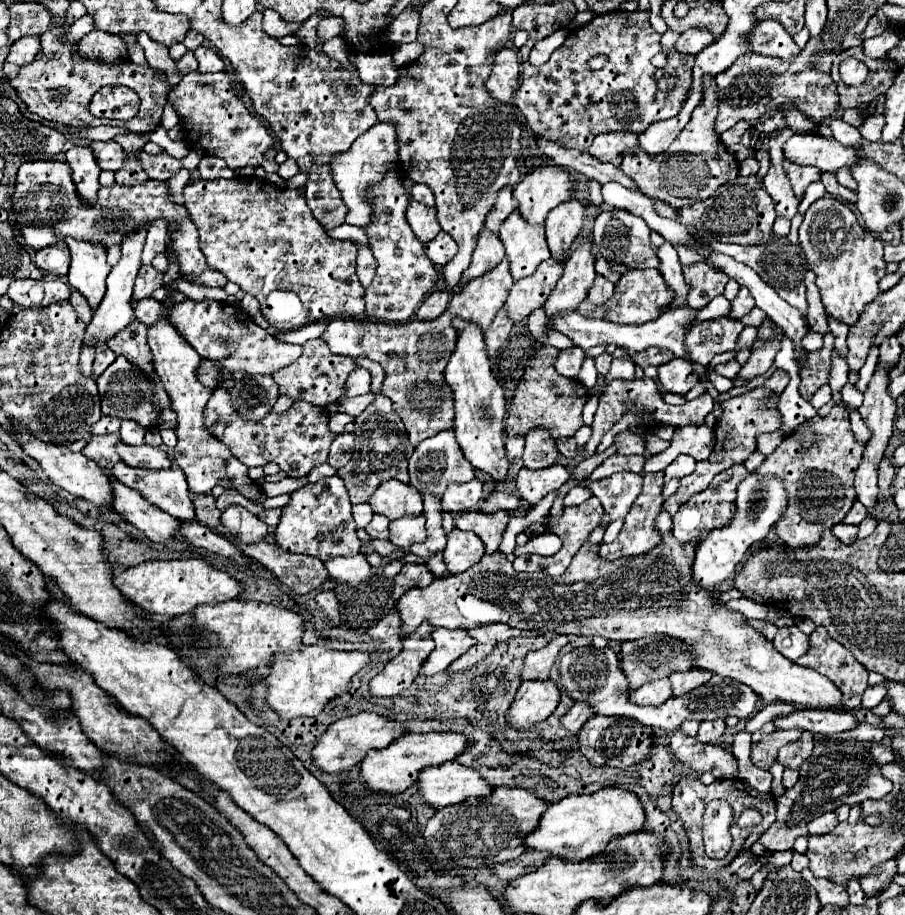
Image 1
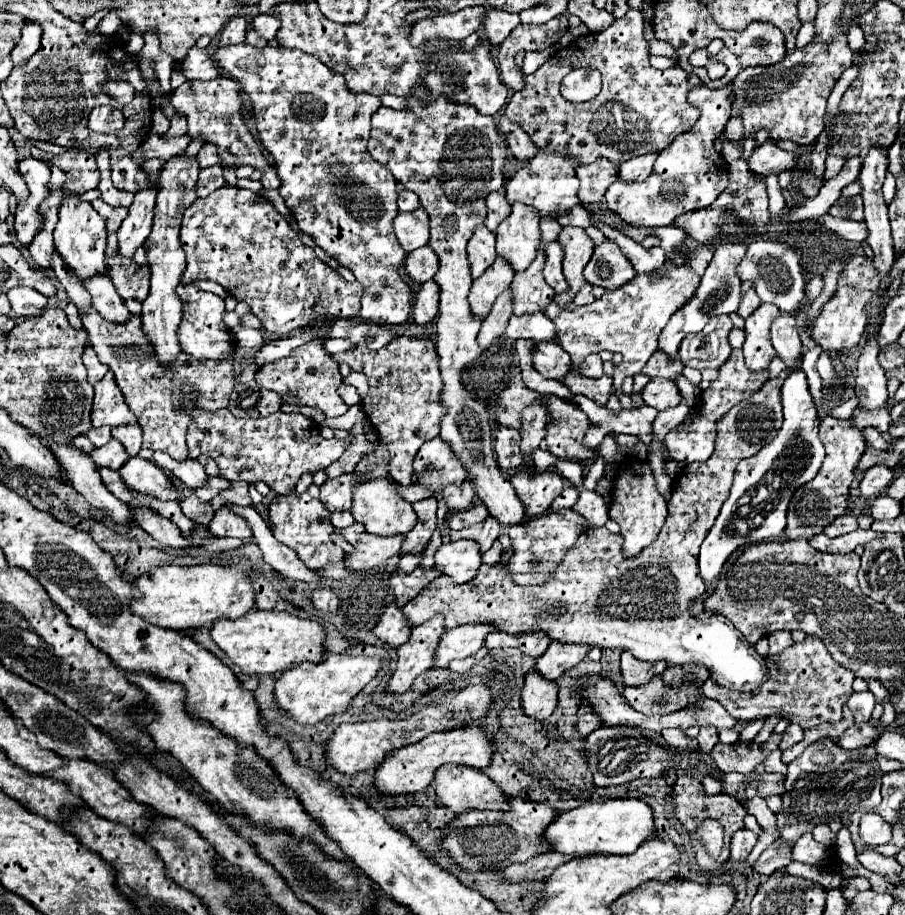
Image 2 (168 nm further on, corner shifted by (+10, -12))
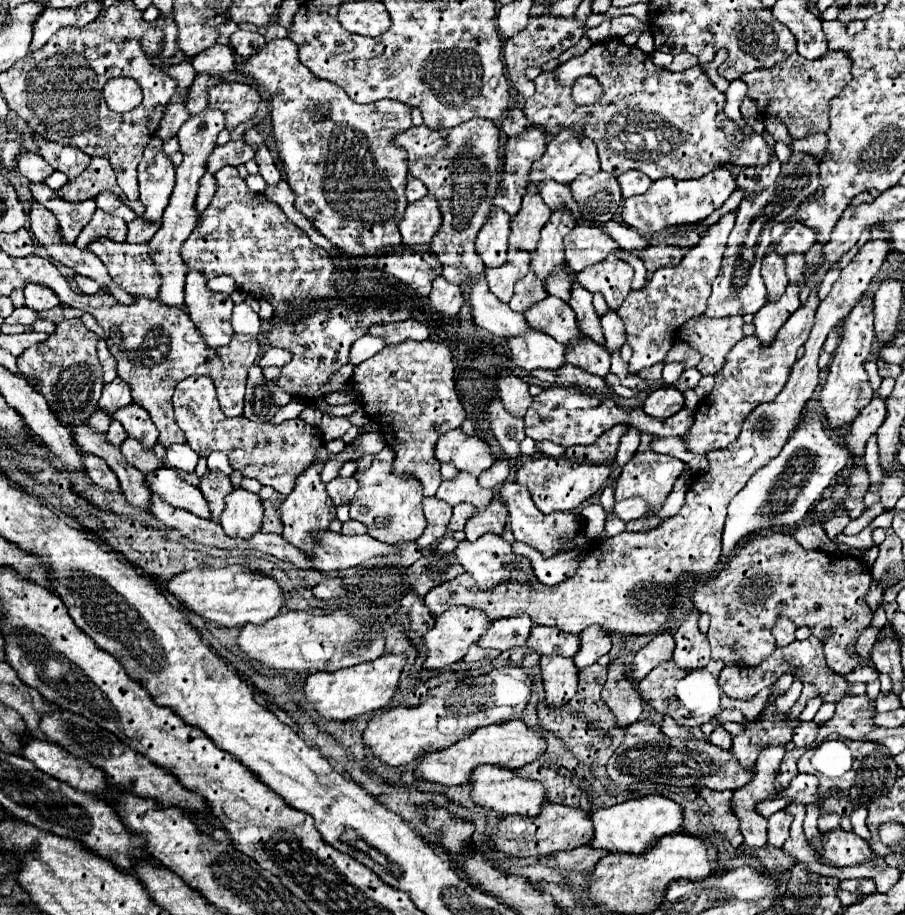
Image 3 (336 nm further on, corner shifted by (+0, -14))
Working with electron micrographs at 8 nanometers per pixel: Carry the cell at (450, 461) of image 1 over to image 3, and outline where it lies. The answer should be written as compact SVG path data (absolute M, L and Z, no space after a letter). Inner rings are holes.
M456 428L438 438L436 460L440 464L454 464L460 472L468 472L478 478L482 470L492 466L494 454L484 440L466 436L460 428Z

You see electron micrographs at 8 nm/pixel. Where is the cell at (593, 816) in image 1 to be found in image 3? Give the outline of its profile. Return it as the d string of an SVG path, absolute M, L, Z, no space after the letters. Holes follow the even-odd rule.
M644 796L638 800L628 800L610 808L602 808L590 814L594 826L592 848L602 848L618 854L642 854L658 838L674 834L682 828L682 808L664 796Z

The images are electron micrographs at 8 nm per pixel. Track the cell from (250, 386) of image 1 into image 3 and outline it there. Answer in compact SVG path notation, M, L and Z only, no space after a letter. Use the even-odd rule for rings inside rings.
M252 366L248 370L246 382L246 398L244 398L244 416L252 422L270 422L274 414L290 402L286 392L274 388L274 382L262 376L260 366Z

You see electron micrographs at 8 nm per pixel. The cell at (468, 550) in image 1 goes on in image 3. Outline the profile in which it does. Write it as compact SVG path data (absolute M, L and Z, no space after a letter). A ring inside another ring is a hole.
M492 534L476 542L462 540L452 554L482 590L494 588L498 580L508 580L512 574L512 562L516 558L510 544Z

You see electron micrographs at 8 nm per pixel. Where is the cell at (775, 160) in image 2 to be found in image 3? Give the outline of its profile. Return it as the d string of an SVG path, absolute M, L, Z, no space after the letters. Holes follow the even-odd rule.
M618 38L598 42L556 70L542 72L534 84L536 94L524 104L528 122L534 128L542 128L550 138L562 130L588 136L598 148L602 170L614 176L640 170L652 180L664 176L688 180L708 174L718 164L732 162L760 168L770 164L774 154L774 146L760 134L744 138L740 126L724 116L724 94L700 66L684 72L656 68L650 54ZM594 68L600 68L598 76L606 94L594 104L578 106L570 96L572 84L578 76L592 74Z

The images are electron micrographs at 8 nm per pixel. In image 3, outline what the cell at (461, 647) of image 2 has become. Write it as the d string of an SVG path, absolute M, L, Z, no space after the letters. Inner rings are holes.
M512 616L512 618L502 618L494 620L492 626L482 634L476 644L480 648L496 648L500 652L510 650L514 646L522 646L524 640L528 638L528 632L532 628L532 620L528 616Z

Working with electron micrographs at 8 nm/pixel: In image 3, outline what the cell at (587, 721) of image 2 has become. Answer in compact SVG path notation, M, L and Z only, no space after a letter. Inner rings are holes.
M612 660L608 666L608 680L602 690L602 700L616 716L618 726L634 724L642 714L642 700L636 692L630 668L622 660Z

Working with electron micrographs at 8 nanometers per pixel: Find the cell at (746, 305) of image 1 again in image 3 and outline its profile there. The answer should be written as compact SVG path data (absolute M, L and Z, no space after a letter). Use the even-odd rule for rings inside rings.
M770 252L768 256L764 256L762 278L764 278L766 290L768 290L768 302L776 302L788 286L788 278L784 272L784 260L780 260L780 256L776 256L776 252Z

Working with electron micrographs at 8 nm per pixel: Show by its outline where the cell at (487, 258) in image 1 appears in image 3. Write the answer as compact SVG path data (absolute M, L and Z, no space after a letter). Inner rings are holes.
M494 208L488 224L478 232L476 238L476 252L480 254L486 268L498 268L506 260L508 252L508 236L510 236L510 216Z

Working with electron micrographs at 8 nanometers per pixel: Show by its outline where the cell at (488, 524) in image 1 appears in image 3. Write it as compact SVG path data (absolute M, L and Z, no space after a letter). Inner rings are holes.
M492 500L492 504L488 504L488 508L478 510L476 516L472 516L472 520L468 520L468 524L464 528L466 538L470 542L474 542L488 532L502 536L502 532L506 528L506 520L508 520L508 512L506 512L504 504L500 504L498 500Z

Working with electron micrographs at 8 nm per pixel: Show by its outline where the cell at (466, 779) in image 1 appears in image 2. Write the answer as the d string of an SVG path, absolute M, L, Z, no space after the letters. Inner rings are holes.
M446 764L436 772L432 786L436 788L438 800L456 814L462 814L466 810L506 810L508 806L508 796L502 794L502 790L486 774L472 766Z

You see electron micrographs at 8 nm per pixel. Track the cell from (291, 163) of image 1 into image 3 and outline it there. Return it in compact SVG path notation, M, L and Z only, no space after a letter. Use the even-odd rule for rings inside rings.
M264 146L264 148L260 148L260 150L256 152L256 162L258 162L258 166L260 166L260 176L266 180L266 184L276 186L276 184L282 180L280 170L276 168L274 158L270 156L270 152L268 152L268 148L266 148L266 146Z

